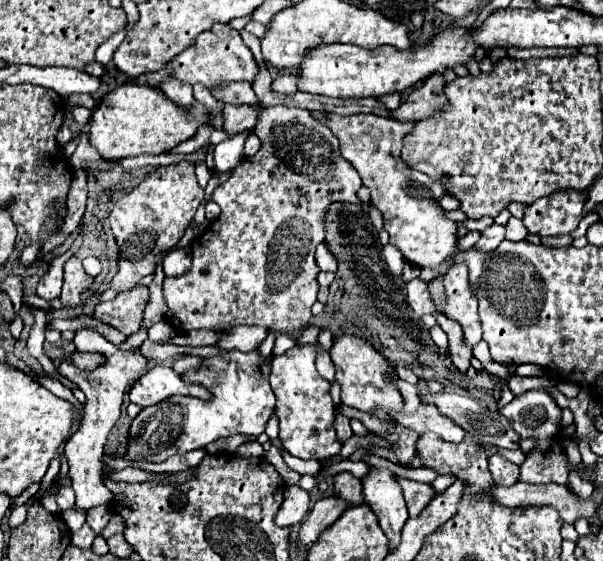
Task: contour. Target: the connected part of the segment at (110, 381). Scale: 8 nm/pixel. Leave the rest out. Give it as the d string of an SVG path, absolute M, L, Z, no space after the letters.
M80 329L76 333L86 333L86 337L74 337L74 343L78 347L78 351L90 351L90 353L104 353L106 355L106 363L92 369L92 371L82 371L76 365L64 361L56 367L56 371L70 379L84 395L86 395L86 403L84 403L84 417L80 423L80 429L68 439L66 447L64 447L64 455L68 459L70 465L70 479L72 479L72 489L76 491L76 505L74 509L84 509L88 511L90 507L102 505L104 501L114 499L112 493L108 493L108 489L102 483L102 455L104 455L104 445L108 439L110 429L114 427L114 423L120 417L120 407L122 407L122 399L124 393L130 389L132 381L136 381L144 371L146 371L146 357L138 351L120 351L116 345L112 345L110 341L106 341L100 333L92 331L92 329Z

